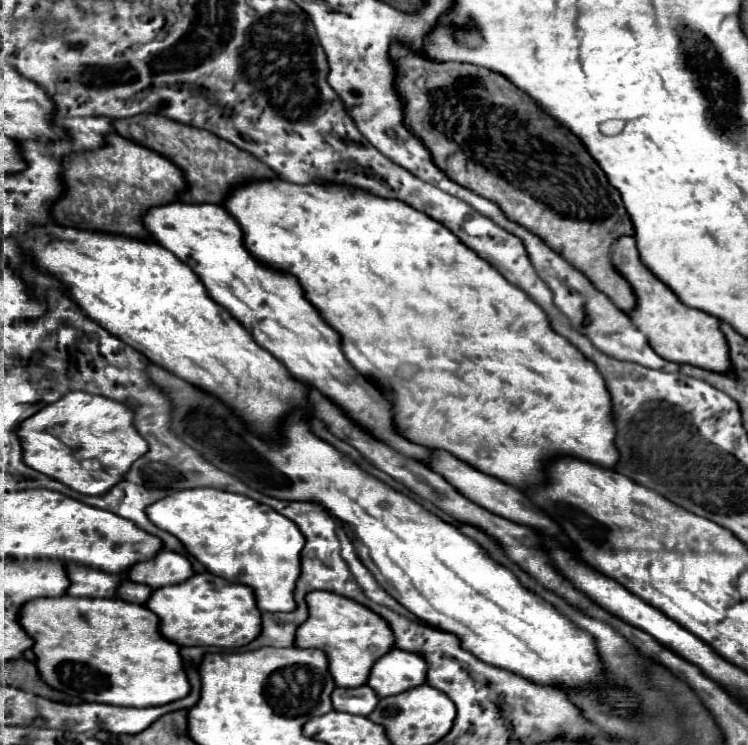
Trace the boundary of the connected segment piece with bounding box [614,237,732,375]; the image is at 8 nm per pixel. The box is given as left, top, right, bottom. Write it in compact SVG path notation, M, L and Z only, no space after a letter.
M620 237L616 241L614 249L614 267L622 273L622 277L634 287L638 307L630 315L636 329L640 329L652 349L660 353L660 357L674 361L674 363L688 363L706 371L718 371L724 375L724 371L732 371L732 361L728 359L728 345L720 331L720 321L700 309L686 307L676 293L666 287L640 259L640 253L636 249L636 241L632 237Z

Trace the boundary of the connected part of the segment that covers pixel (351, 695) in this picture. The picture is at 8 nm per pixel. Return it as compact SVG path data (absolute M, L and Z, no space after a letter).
M360 685L354 689L342 689L336 687L332 693L332 703L336 711L344 711L344 713L352 713L352 715L370 715L374 711L374 707L378 705L380 697L368 687L368 685Z

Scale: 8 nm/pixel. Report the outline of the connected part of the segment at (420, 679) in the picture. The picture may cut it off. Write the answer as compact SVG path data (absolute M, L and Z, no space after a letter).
M392 647L382 655L368 677L368 685L380 695L398 695L426 681L426 663L420 655Z

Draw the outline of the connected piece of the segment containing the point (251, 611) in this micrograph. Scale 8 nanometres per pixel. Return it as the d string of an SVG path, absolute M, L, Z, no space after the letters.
M208 571L194 575L184 583L154 589L152 599L148 599L146 605L158 615L160 633L180 647L242 647L260 633L260 611L254 601L254 591Z

